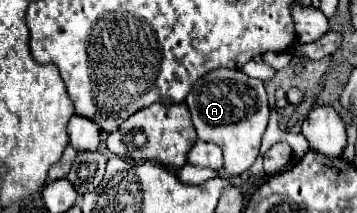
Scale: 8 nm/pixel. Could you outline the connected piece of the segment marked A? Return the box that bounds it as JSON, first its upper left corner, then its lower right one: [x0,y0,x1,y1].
[185,70,269,176]

